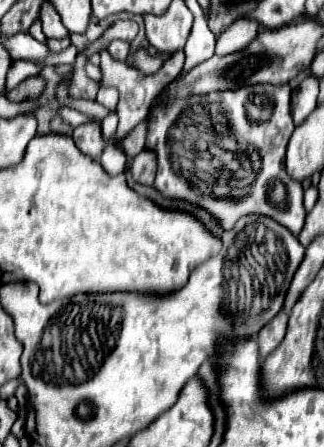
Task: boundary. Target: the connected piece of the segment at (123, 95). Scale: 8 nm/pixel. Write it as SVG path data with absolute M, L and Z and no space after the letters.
M106 49L100 51L100 55L104 55L104 63L100 65L100 71L102 71L100 87L114 87L114 89L120 91L120 101L118 101L118 107L116 107L116 111L120 115L120 125L118 125L118 131L116 131L116 141L118 141L124 135L128 135L128 131L132 131L132 127L136 127L136 123L140 123L140 119L144 119L148 115L152 101L182 71L182 67L184 67L184 51L174 51L154 75L144 75L138 69L132 69L126 63L120 63L120 61L112 59Z

